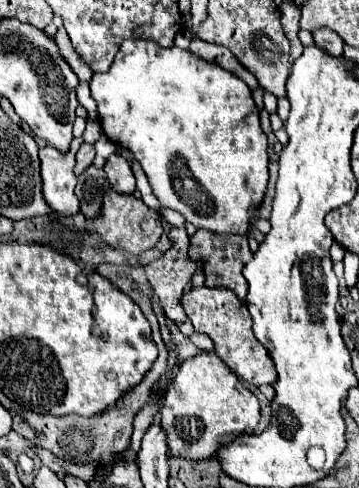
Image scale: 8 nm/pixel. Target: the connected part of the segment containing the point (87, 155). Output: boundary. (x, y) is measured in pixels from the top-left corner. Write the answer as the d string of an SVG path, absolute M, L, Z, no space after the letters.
M82 143L80 145L80 149L78 149L78 153L76 153L76 165L74 165L74 173L76 175L80 175L88 165L92 165L92 161L94 161L94 145L90 145L90 143Z

